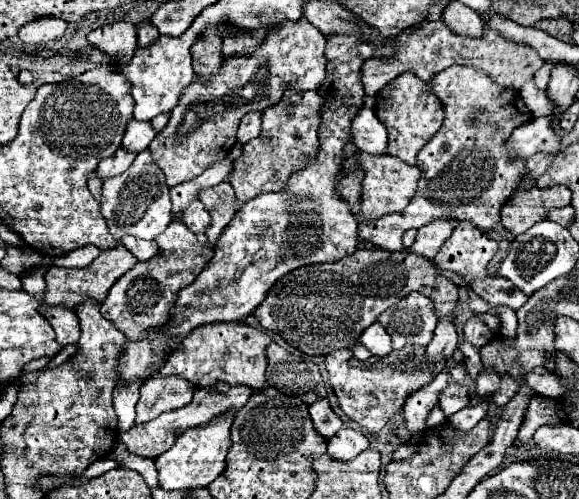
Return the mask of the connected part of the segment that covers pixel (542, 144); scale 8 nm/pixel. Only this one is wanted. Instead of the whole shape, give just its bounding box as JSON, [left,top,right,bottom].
[507,118,561,156]

